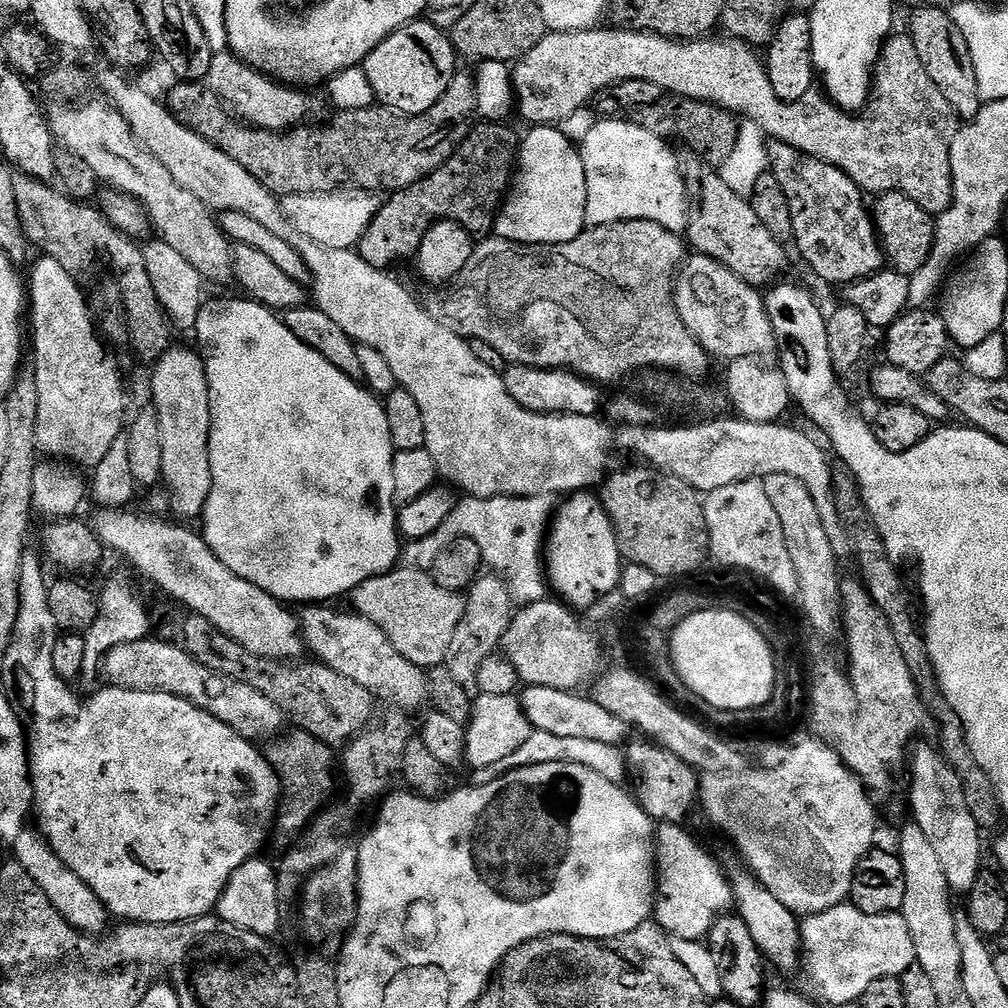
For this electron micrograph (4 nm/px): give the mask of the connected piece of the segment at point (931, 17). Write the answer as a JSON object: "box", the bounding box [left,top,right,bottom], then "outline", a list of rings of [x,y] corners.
{"box":[910,7,981,121],"outline":[[[918,7],[912,16],[910,35],[918,50],[918,58],[922,58],[922,66],[926,66],[926,74],[930,74],[930,82],[942,90],[946,102],[954,106],[957,117],[961,121],[973,120],[981,106],[978,94],[978,74],[974,74],[974,62],[970,58],[970,46],[966,46],[966,38],[962,38],[962,30],[954,26],[951,11],[943,8]]]}

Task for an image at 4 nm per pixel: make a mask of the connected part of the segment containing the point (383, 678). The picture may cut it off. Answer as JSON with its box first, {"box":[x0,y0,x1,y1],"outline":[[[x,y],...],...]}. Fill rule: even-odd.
{"box":[299,602,429,714],"outline":[[[317,602],[299,613],[300,634],[304,638],[305,649],[316,652],[315,659],[330,670],[338,670],[345,678],[354,678],[358,686],[366,686],[377,701],[389,700],[391,707],[412,714],[415,708],[429,703],[428,677],[425,669],[414,662],[402,658],[392,648],[387,634],[378,630],[370,618],[362,618],[354,610],[339,612],[336,606],[325,606]]]}

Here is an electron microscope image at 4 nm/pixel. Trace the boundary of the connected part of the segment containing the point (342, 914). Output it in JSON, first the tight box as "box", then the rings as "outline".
{"box":[298,846,358,954],"outline":[[[345,846],[325,868],[318,869],[302,885],[298,896],[300,920],[304,923],[304,936],[312,944],[320,944],[319,951],[324,954],[339,953],[342,941],[351,932],[356,922],[358,906],[358,858],[356,848]]]}

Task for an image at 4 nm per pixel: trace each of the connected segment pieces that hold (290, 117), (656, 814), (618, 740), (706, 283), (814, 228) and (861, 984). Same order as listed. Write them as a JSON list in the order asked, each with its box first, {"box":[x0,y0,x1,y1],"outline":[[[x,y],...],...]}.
[{"box":[206,50,316,133],"outline":[[[231,50],[213,55],[206,87],[223,100],[225,108],[237,120],[257,128],[267,128],[270,132],[287,133],[288,129],[307,121],[304,119],[316,108],[315,102],[304,93],[307,91],[264,75],[257,68],[250,67],[246,61],[238,59]]]},{"box":[626,740,700,824],"outline":[[[640,740],[634,741],[632,745],[629,743],[626,748],[627,763],[640,779],[640,792],[638,791],[640,805],[653,821],[680,824],[683,816],[691,808],[695,809],[698,804],[700,780],[697,769],[691,768],[686,762],[682,762],[682,758],[670,754],[659,744]]]},{"box":[518,686,626,745],"outline":[[[534,686],[525,687],[518,699],[526,718],[537,732],[555,734],[558,738],[587,738],[590,742],[623,745],[626,725],[622,718],[618,718],[618,714],[610,714],[610,710],[605,710],[591,695],[584,695],[588,694],[563,692],[550,686]]]},{"box":[674,255,776,362],"outline":[[[689,255],[679,265],[674,291],[676,309],[686,330],[694,334],[709,357],[721,356],[724,362],[731,362],[743,356],[768,358],[776,352],[776,339],[764,296],[738,278],[738,274],[726,270],[722,262],[709,256]]]},{"box":[768,139,885,286],"outline":[[[773,139],[768,141],[768,166],[782,186],[790,206],[794,247],[800,251],[801,258],[818,279],[828,284],[847,286],[855,280],[865,280],[885,267],[884,246],[880,242],[873,213],[864,209],[865,193],[841,168],[810,154],[802,154],[802,150],[794,150],[794,146],[786,146],[786,142]]]},{"box":[800,902,916,1004],"outline":[[[851,902],[839,904],[825,912],[807,917],[800,929],[803,951],[806,953],[806,968],[812,979],[812,988],[828,1004],[852,1004],[866,994],[866,986],[874,982],[874,978],[900,976],[911,964],[916,963],[914,938],[910,938],[910,926],[906,926],[903,915],[866,914],[858,910]]]}]

